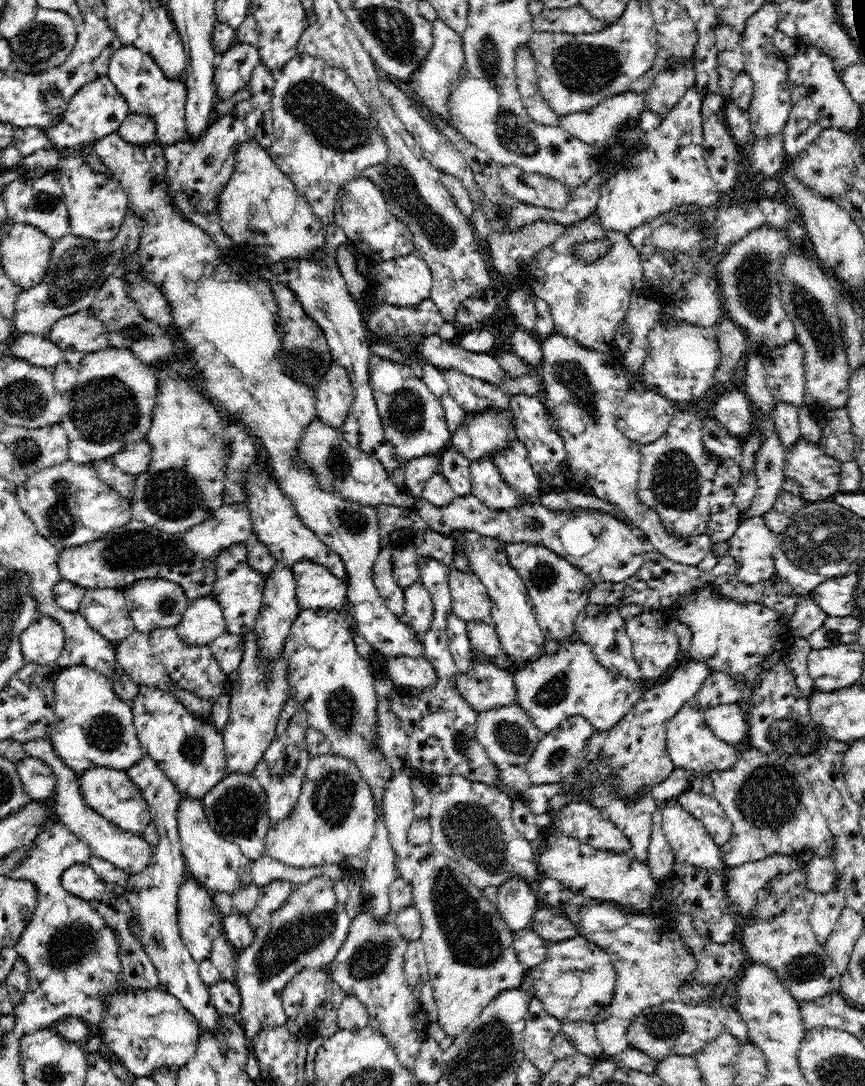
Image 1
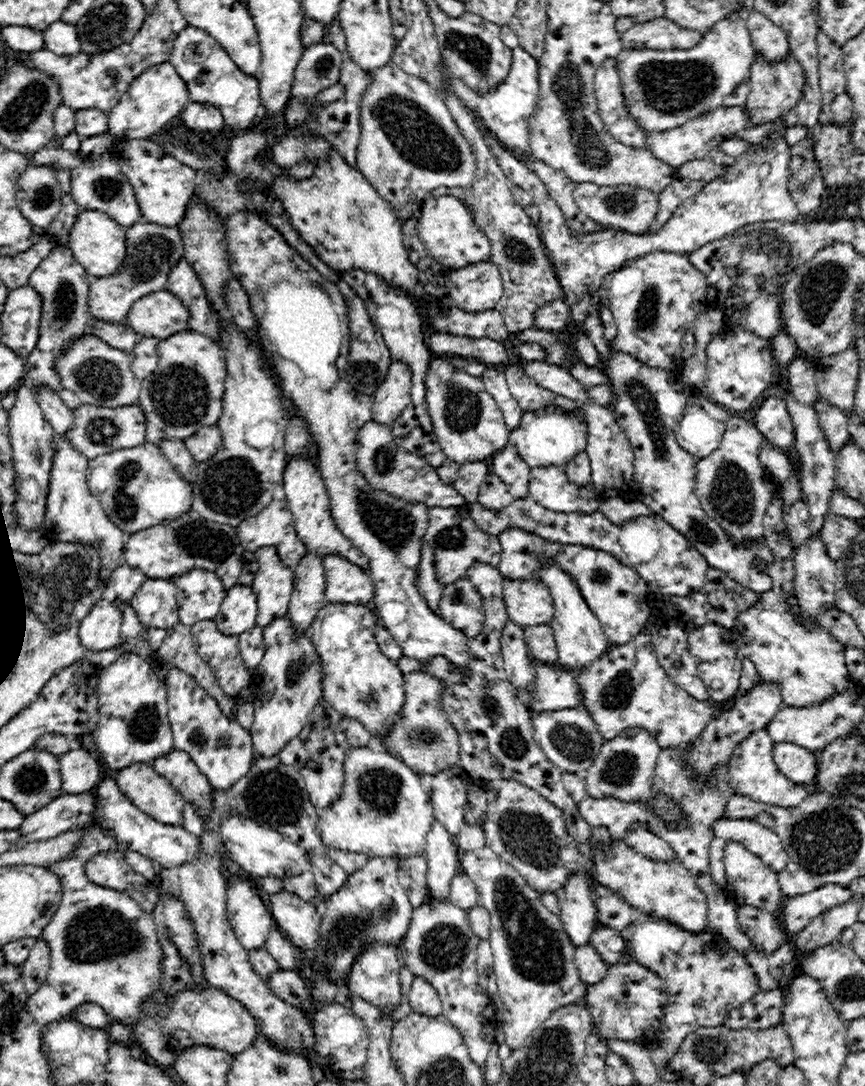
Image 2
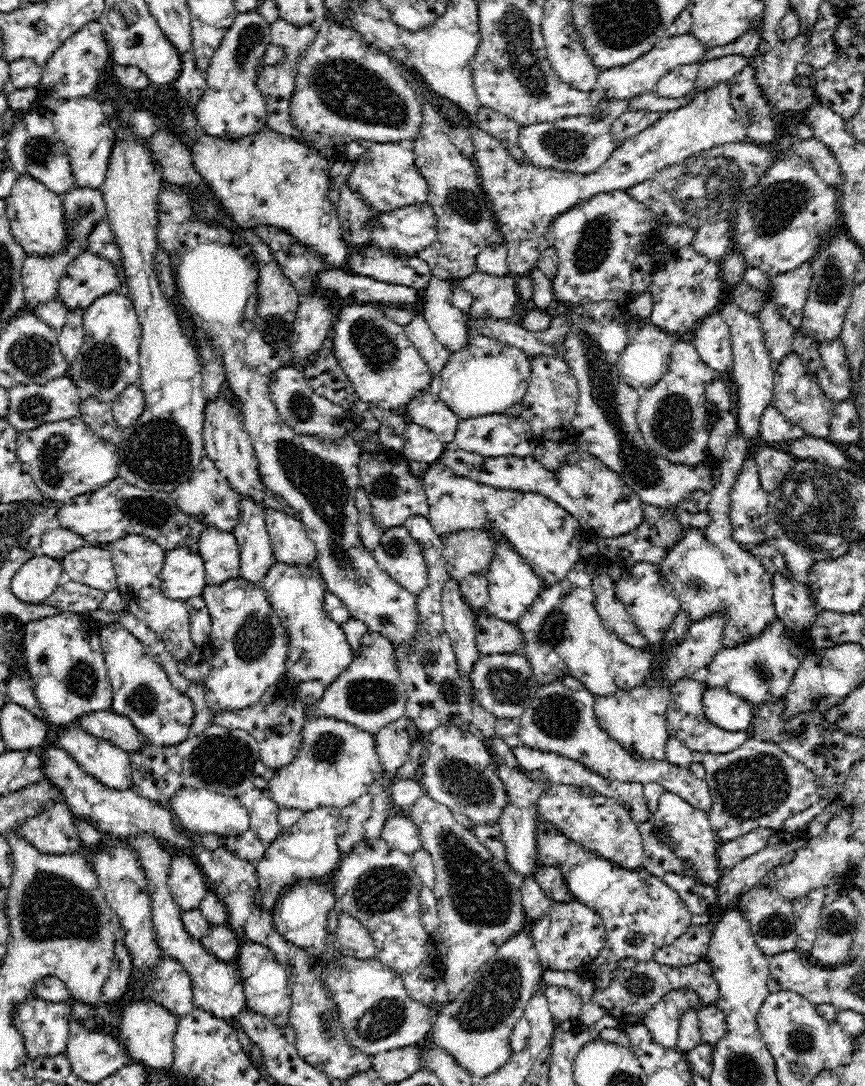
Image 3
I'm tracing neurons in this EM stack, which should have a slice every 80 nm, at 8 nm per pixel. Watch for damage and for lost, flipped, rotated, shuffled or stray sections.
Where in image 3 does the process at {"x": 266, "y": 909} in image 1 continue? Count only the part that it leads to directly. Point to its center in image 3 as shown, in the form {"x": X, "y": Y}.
{"x": 228, "y": 762}

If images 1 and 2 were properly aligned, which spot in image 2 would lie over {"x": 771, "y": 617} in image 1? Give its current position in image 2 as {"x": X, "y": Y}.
{"x": 844, "y": 660}

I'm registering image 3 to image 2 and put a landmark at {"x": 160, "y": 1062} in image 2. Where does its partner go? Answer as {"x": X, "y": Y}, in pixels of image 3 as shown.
{"x": 113, "y": 1033}

